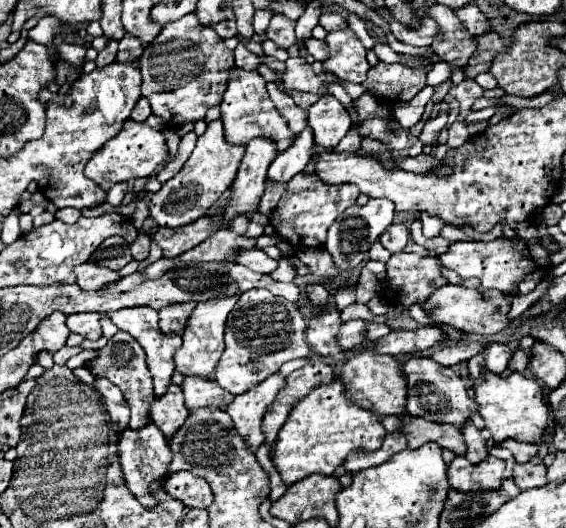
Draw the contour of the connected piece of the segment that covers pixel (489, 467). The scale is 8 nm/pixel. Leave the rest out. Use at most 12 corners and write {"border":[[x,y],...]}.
{"border":[[456,456],[448,466],[450,486],[496,490],[504,460],[488,456],[470,464]]}

